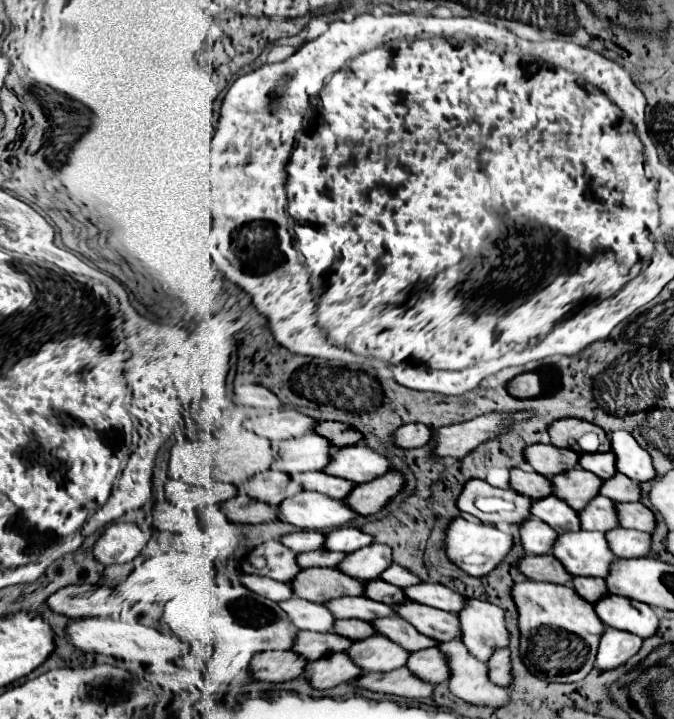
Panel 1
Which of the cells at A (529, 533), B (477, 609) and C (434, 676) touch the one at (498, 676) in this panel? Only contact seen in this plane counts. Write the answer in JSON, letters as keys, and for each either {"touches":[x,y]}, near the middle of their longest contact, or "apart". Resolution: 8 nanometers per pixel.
{"A":"apart","B":{"touches":[494,652]},"C":"apart"}

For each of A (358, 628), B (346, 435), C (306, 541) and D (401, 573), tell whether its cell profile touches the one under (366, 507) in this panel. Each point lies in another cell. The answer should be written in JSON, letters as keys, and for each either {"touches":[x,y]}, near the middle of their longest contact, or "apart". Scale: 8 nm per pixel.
{"A":"apart","B":"apart","C":"apart","D":"apart"}

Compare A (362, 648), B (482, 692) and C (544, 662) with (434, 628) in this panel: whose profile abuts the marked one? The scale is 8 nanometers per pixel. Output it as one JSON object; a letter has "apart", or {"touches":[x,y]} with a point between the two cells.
{"A":"apart","B":{"touches":[448,640]},"C":"apart"}

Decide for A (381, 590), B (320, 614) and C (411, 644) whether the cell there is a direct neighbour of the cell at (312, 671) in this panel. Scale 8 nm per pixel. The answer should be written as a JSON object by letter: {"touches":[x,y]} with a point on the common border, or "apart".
{"A":"apart","B":"apart","C":"apart"}

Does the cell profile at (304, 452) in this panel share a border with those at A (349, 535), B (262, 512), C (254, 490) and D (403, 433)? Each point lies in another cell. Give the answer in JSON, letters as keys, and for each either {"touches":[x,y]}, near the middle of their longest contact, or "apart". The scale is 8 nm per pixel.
{"A":"apart","B":"apart","C":{"touches":[280,471]},"D":"apart"}

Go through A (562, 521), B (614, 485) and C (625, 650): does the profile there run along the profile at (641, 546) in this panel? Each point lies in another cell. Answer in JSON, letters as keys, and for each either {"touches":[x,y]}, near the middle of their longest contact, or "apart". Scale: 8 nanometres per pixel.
{"A":"apart","B":"apart","C":"apart"}

